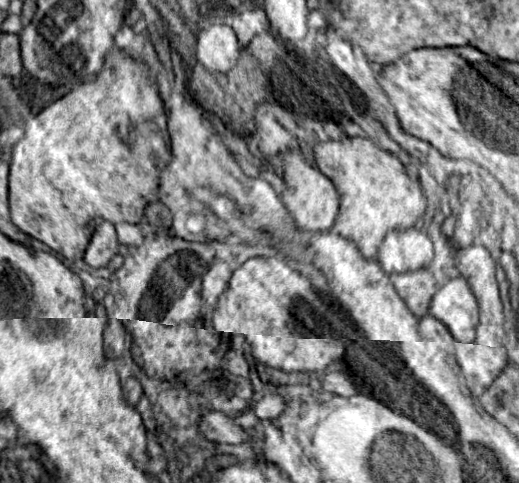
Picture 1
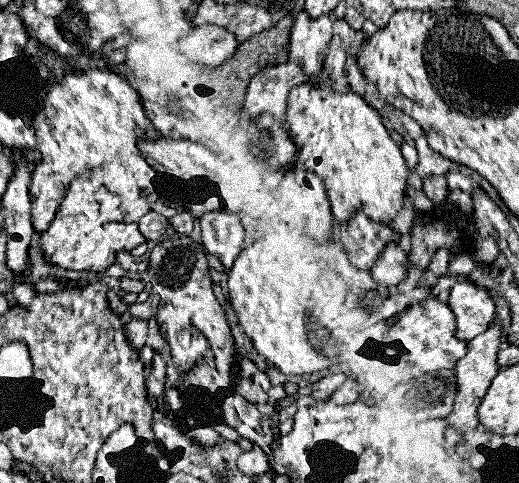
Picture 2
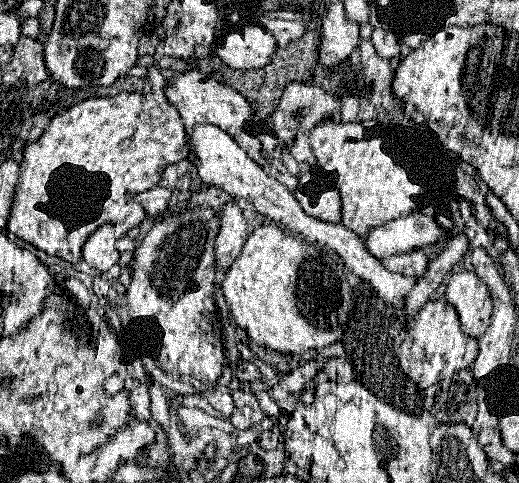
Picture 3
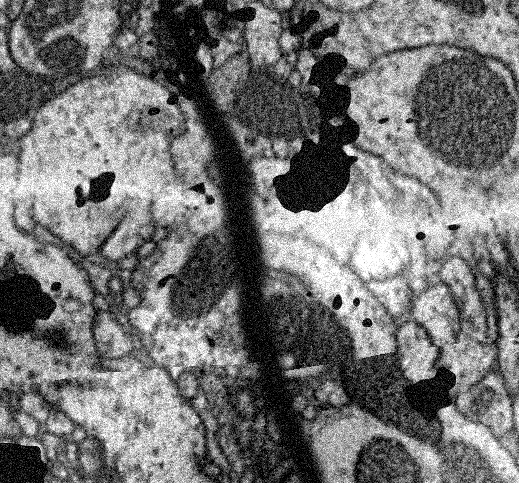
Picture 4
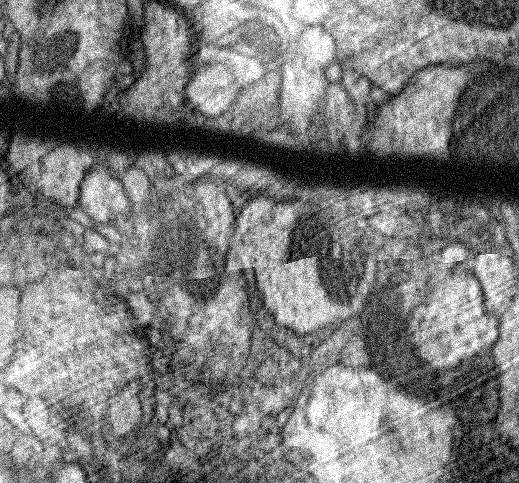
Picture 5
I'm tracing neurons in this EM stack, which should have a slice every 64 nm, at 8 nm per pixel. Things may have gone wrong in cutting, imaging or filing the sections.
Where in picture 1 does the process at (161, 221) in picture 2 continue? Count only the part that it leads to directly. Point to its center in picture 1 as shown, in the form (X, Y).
(127, 234)

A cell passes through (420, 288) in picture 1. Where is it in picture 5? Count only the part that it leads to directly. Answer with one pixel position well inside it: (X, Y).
(396, 224)

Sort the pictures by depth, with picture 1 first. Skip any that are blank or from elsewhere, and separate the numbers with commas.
1, 4, 3, 5, 2

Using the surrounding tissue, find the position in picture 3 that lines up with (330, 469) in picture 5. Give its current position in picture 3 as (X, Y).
(330, 473)

